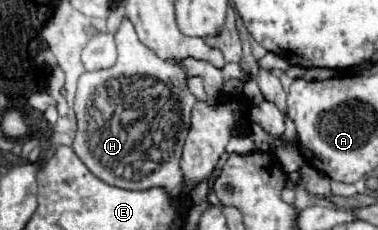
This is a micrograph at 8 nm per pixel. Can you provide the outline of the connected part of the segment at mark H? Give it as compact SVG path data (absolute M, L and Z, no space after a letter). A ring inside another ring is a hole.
M123 19L117 33L117 63L109 69L83 73L75 95L77 133L73 151L87 165L87 169L101 181L129 189L145 191L153 187L165 189L167 195L183 195L185 179L179 167L185 137L189 133L189 115L197 99L187 87L187 77L205 79L207 103L215 105L221 97L225 79L253 79L239 63L227 63L223 69L197 59L183 59L181 63L159 59L145 47L129 19Z

